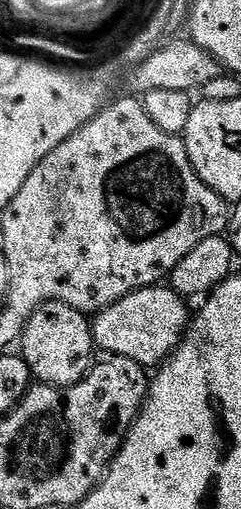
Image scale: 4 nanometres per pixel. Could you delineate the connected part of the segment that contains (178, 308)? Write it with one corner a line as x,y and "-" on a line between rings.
168,287
135,291
92,318
93,344
114,357
135,359
135,363
146,367
160,366
185,336
191,320
191,309
189,313
185,305
183,298

